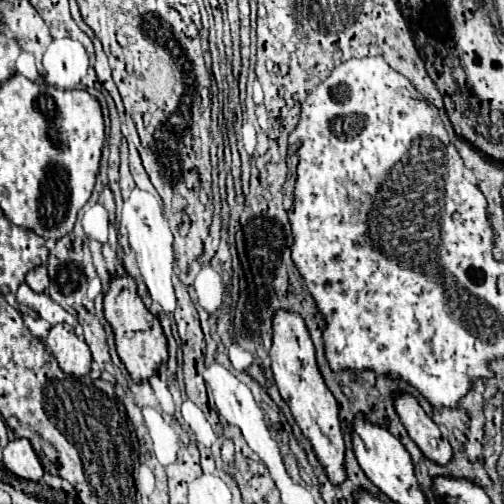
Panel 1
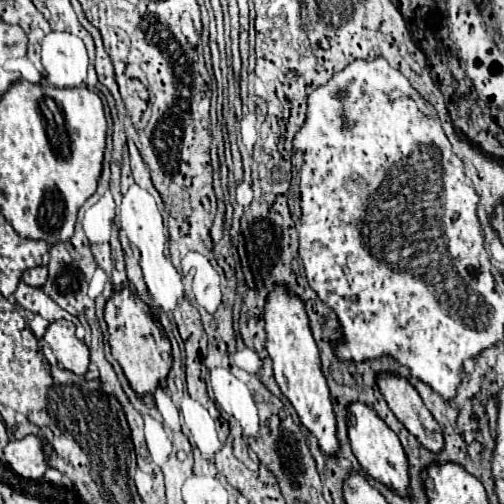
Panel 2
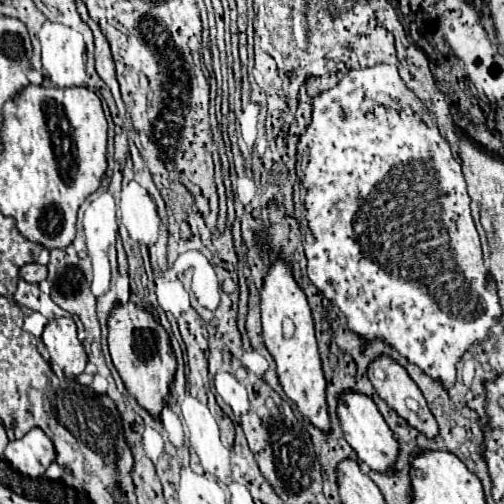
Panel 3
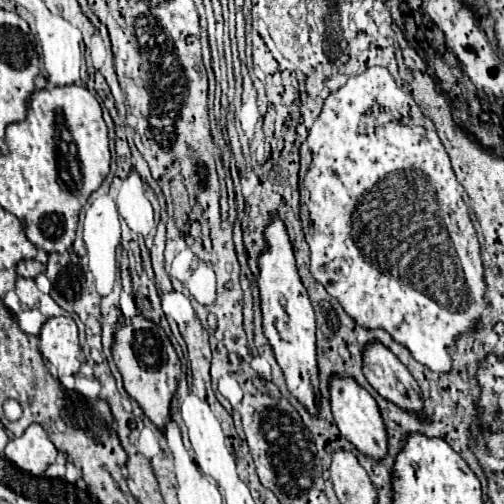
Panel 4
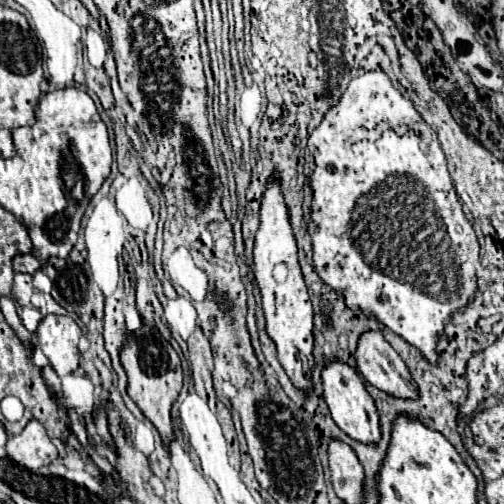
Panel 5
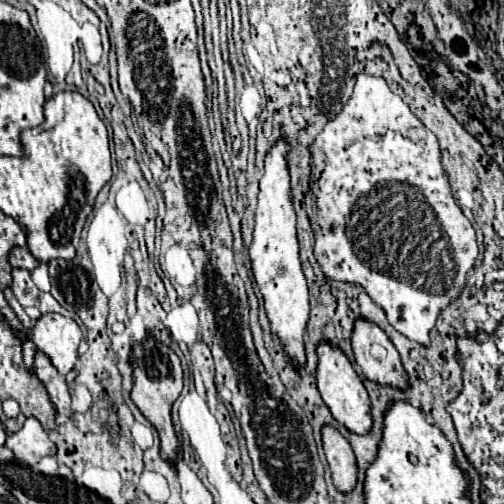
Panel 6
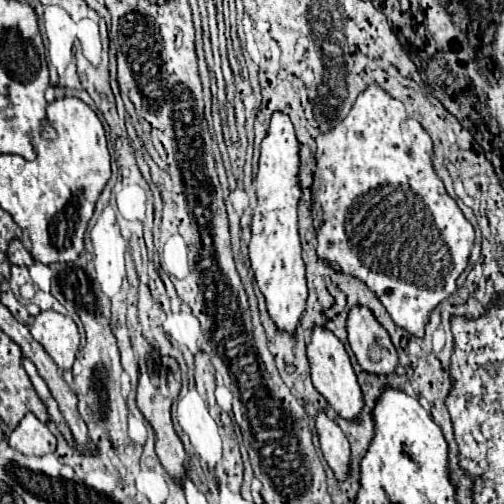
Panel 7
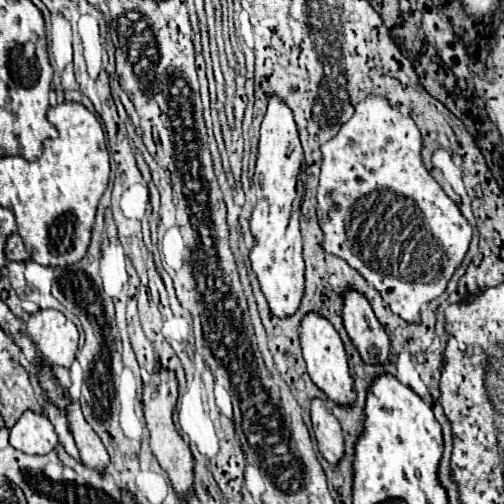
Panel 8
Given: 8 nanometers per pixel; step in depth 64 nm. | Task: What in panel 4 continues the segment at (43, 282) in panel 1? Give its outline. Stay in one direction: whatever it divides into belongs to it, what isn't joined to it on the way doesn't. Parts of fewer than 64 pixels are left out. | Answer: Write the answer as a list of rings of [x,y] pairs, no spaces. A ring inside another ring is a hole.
[[[22,260],[18,266],[16,266],[16,272],[18,276],[24,276],[24,278],[36,278],[38,274],[44,272],[44,264],[36,262],[36,260]]]

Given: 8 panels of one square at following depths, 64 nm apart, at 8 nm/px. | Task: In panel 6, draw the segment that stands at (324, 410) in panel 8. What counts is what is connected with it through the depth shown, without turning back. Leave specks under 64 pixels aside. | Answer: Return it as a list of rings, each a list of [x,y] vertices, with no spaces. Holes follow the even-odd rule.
[[[324,424],[322,428],[322,442],[324,442],[324,454],[328,460],[328,466],[332,470],[334,486],[340,492],[350,492],[356,484],[356,456],[350,448],[350,442],[330,424]]]

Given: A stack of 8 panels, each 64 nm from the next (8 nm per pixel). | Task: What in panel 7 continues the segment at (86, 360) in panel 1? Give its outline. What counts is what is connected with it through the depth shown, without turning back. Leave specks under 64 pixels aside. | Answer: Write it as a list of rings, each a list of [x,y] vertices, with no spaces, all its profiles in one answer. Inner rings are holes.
[[[48,310],[34,316],[28,328],[30,328],[32,338],[42,344],[46,354],[54,360],[54,364],[60,370],[72,368],[74,356],[80,344],[78,326],[72,318],[58,314],[54,310]]]

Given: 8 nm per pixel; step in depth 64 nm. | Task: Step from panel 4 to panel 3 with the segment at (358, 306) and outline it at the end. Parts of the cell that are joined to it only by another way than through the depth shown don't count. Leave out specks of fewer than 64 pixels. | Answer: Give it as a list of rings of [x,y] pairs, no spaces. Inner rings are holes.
[[[378,64],[372,68],[364,68],[364,70],[350,70],[338,86],[334,86],[332,90],[324,92],[322,96],[318,96],[314,100],[312,124],[306,128],[306,134],[300,138],[298,148],[302,148],[302,146],[308,148],[308,168],[306,168],[304,180],[302,180],[308,194],[306,194],[306,202],[302,206],[304,210],[298,216],[298,224],[300,224],[300,232],[302,232],[302,244],[304,244],[304,252],[308,258],[308,276],[312,280],[312,284],[318,290],[322,290],[324,296],[330,298],[346,314],[348,326],[352,332],[360,334],[366,340],[384,338],[402,356],[406,356],[410,362],[418,364],[428,376],[438,378],[446,388],[450,388],[456,380],[456,362],[466,352],[466,346],[468,346],[466,342],[476,344],[488,332],[488,328],[500,318],[500,300],[494,290],[494,282],[490,280],[490,276],[484,268],[484,262],[482,262],[480,238],[478,238],[478,232],[476,232],[472,216],[470,216],[470,206],[468,206],[470,198],[468,198],[464,176],[460,172],[460,166],[452,158],[448,142],[440,136],[434,116],[428,110],[424,110],[424,104],[416,98],[416,94],[404,86],[404,82],[400,80],[398,70],[394,66]],[[384,182],[388,184],[388,190],[380,188],[380,184],[384,186]],[[414,254],[418,260],[416,266],[410,264]],[[404,268],[406,268],[406,274],[400,274],[400,270],[404,270]],[[464,282],[466,282],[466,286],[464,286]],[[416,288],[424,288],[424,290],[416,290]],[[410,300],[420,300],[420,304],[410,302]],[[470,306],[474,306],[474,308],[470,308]],[[488,318],[492,318],[492,322]]]

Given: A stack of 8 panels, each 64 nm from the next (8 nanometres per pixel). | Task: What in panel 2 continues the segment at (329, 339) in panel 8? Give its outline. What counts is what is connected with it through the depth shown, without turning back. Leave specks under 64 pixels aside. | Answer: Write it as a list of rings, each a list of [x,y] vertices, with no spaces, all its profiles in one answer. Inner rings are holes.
[[[352,402],[348,406],[348,416],[346,416],[346,424],[348,424],[348,438],[352,444],[352,452],[358,458],[360,466],[378,482],[394,488],[398,494],[406,494],[410,480],[408,480],[408,460],[404,454],[404,448],[396,436],[396,432],[392,432],[388,428],[388,424],[384,424],[384,420],[380,420],[380,416],[376,416],[374,408],[364,404],[364,402]]]

